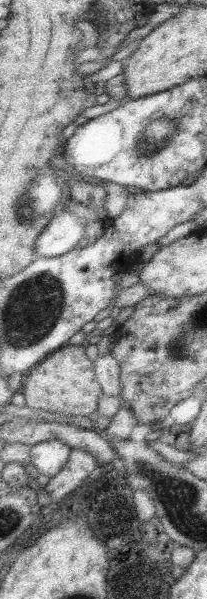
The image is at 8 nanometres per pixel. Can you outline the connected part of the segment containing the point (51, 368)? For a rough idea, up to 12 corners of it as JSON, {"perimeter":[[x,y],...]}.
{"perimeter":[[82,345],[24,377],[26,405],[89,416],[103,395]]}

